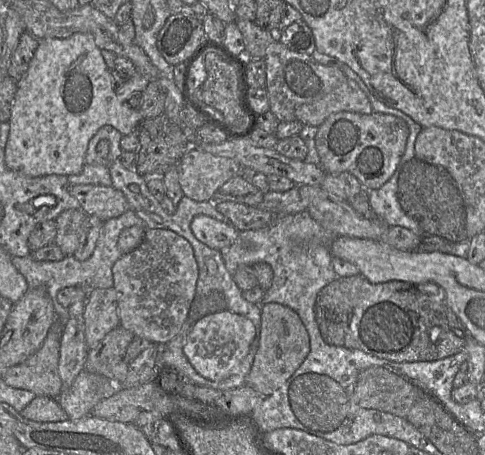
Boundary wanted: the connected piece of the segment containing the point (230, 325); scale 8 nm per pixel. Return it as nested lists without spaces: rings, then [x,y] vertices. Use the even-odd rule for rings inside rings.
[[[224,310],[206,315],[190,329],[183,352],[194,369],[204,378],[221,381],[238,372],[255,337],[253,322],[247,317]]]

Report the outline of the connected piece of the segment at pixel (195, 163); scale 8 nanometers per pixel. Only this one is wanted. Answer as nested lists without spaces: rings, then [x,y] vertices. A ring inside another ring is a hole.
[[[191,146],[178,162],[179,184],[186,197],[212,201],[216,191],[241,170],[242,166],[234,159]]]

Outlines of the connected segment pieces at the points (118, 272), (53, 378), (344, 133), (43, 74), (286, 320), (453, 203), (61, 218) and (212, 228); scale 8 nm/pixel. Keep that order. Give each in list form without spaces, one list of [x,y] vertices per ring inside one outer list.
[[[146,229],[140,245],[112,267],[120,326],[151,344],[167,344],[180,332],[196,294],[198,266],[191,244],[168,229]]]
[[[57,319],[35,353],[6,370],[2,377],[4,383],[12,388],[30,391],[38,397],[57,399],[62,393],[58,362],[63,328],[64,323]]]
[[[341,111],[331,114],[319,127],[315,136],[320,167],[331,174],[348,172],[354,175],[366,190],[381,188],[394,174],[404,154],[409,127],[395,115],[362,114]]]
[[[74,33],[68,38],[38,39],[39,46],[28,69],[17,83],[17,92],[9,120],[10,131],[5,148],[5,164],[10,170],[29,177],[75,175],[82,171],[90,139],[97,131],[110,125],[123,136],[136,131],[143,120],[139,110],[118,99],[116,84],[90,33]]]
[[[270,302],[262,305],[259,347],[246,385],[264,396],[271,395],[294,374],[309,352],[309,335],[299,315],[280,303]]]
[[[416,157],[412,158],[400,173],[398,200],[403,211],[414,219],[426,234],[437,235],[454,243],[468,241],[465,205],[455,180],[446,169]]]
[[[80,209],[63,211],[55,220],[57,234],[53,241],[65,256],[73,256],[80,238],[80,228],[86,218],[86,213]]]
[[[203,214],[195,216],[190,227],[199,241],[219,251],[230,246],[240,232],[231,223],[224,223]]]

